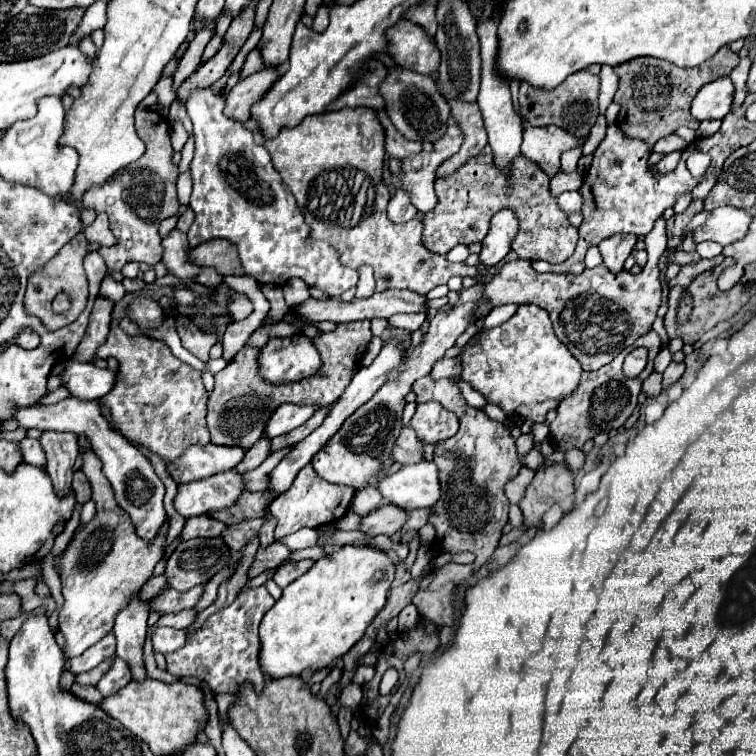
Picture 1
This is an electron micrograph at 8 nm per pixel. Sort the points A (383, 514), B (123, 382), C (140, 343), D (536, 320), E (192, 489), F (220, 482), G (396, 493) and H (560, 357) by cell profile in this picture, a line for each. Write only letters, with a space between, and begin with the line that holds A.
A
B C
D H
E F
G

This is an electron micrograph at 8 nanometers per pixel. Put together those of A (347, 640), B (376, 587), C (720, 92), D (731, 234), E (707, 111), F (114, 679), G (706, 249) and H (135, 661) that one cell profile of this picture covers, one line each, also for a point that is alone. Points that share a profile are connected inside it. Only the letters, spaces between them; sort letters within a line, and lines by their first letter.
A B
C E
D
F
G
H

